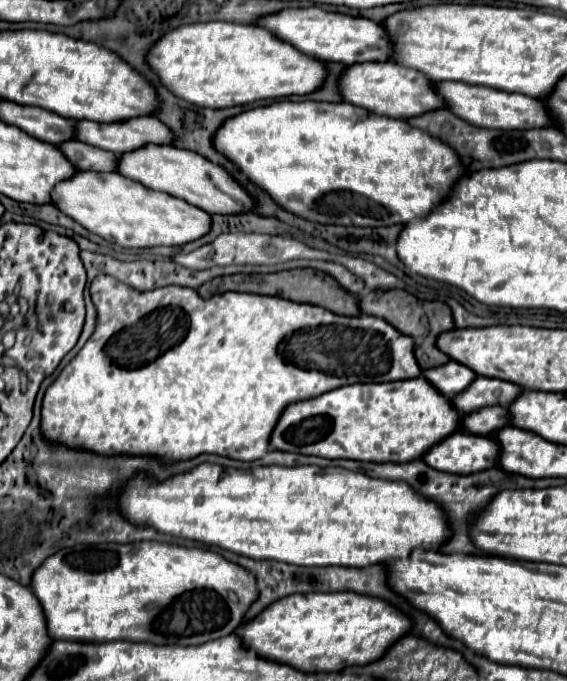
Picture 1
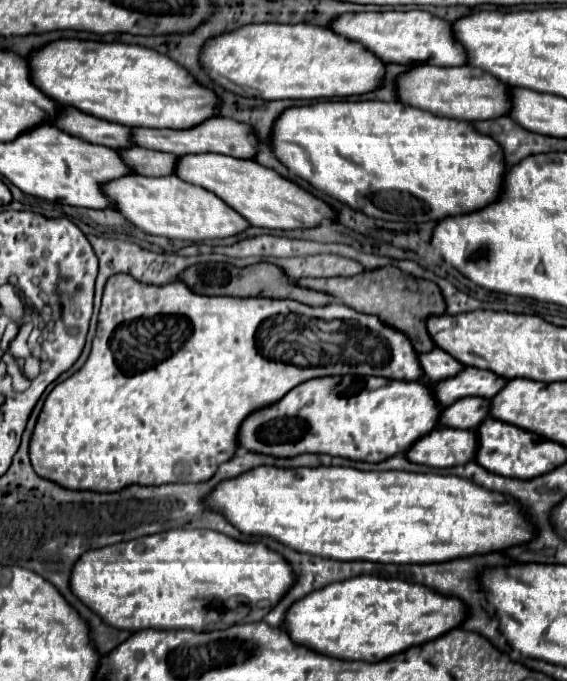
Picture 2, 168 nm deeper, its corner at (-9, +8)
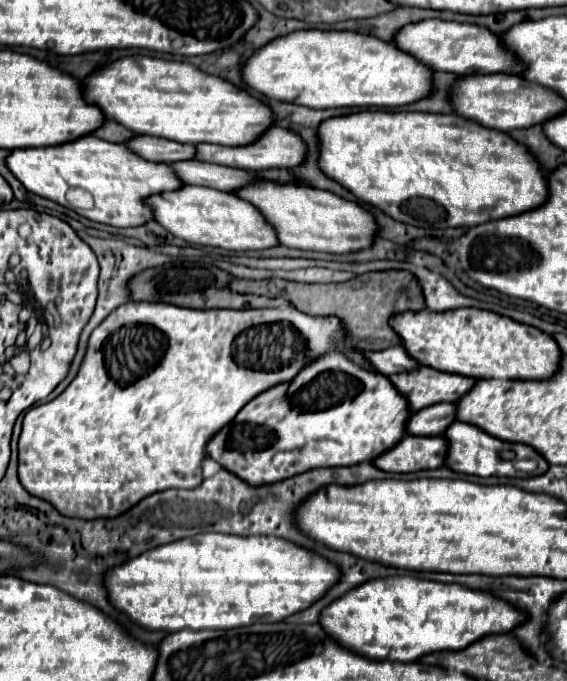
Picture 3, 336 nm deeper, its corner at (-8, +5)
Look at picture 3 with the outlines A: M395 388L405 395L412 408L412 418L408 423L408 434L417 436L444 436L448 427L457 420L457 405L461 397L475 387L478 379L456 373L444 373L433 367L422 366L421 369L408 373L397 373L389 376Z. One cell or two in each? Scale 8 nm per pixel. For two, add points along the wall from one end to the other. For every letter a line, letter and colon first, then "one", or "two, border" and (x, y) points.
A: two, border (455, 402), (437, 402), (412, 412)

